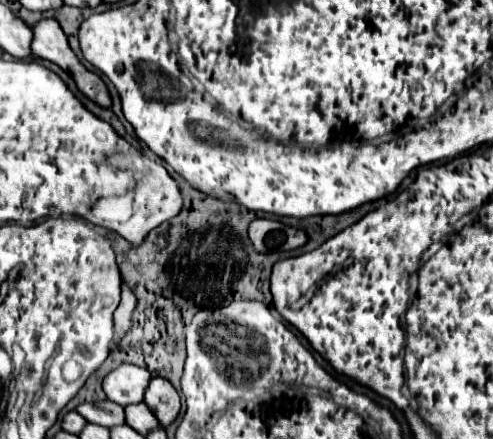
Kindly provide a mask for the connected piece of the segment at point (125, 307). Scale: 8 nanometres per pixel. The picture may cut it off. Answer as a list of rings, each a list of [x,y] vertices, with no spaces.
[[[122,284],[122,301],[114,313],[114,331],[116,331],[116,339],[114,339],[114,345],[118,345],[126,335],[128,331],[132,329],[132,313],[138,305],[138,299],[134,295],[134,291],[126,285]]]

